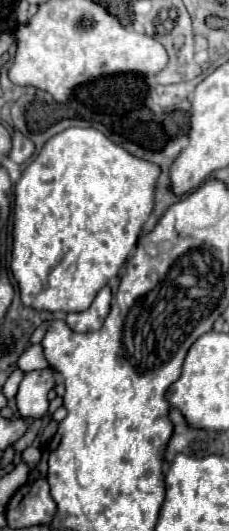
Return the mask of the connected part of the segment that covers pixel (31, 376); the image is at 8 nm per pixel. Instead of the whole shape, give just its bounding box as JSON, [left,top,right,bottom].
[16,368,56,418]

